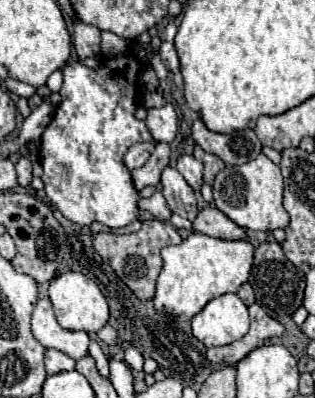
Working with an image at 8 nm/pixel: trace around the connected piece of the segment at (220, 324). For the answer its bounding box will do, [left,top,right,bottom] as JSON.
[192,293,248,347]

